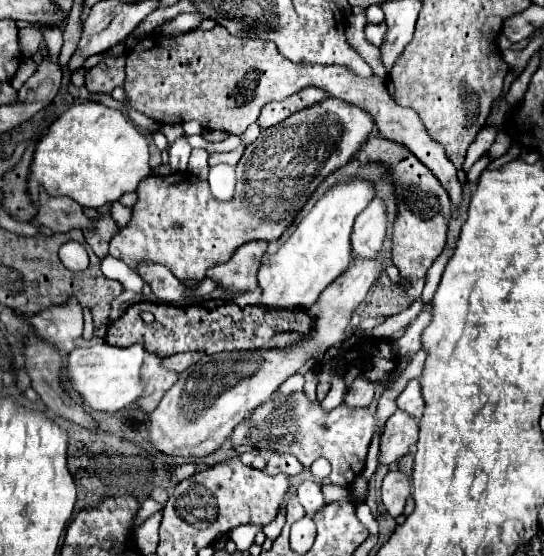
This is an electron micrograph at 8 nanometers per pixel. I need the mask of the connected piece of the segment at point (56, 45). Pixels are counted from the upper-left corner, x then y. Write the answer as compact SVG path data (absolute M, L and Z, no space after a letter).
M22 20L16 22L16 24L18 24L18 28L35 27L39 29L44 36L44 41L47 42L52 62L58 62L59 52L63 45L63 32L59 27L49 27L40 23L22 22Z

